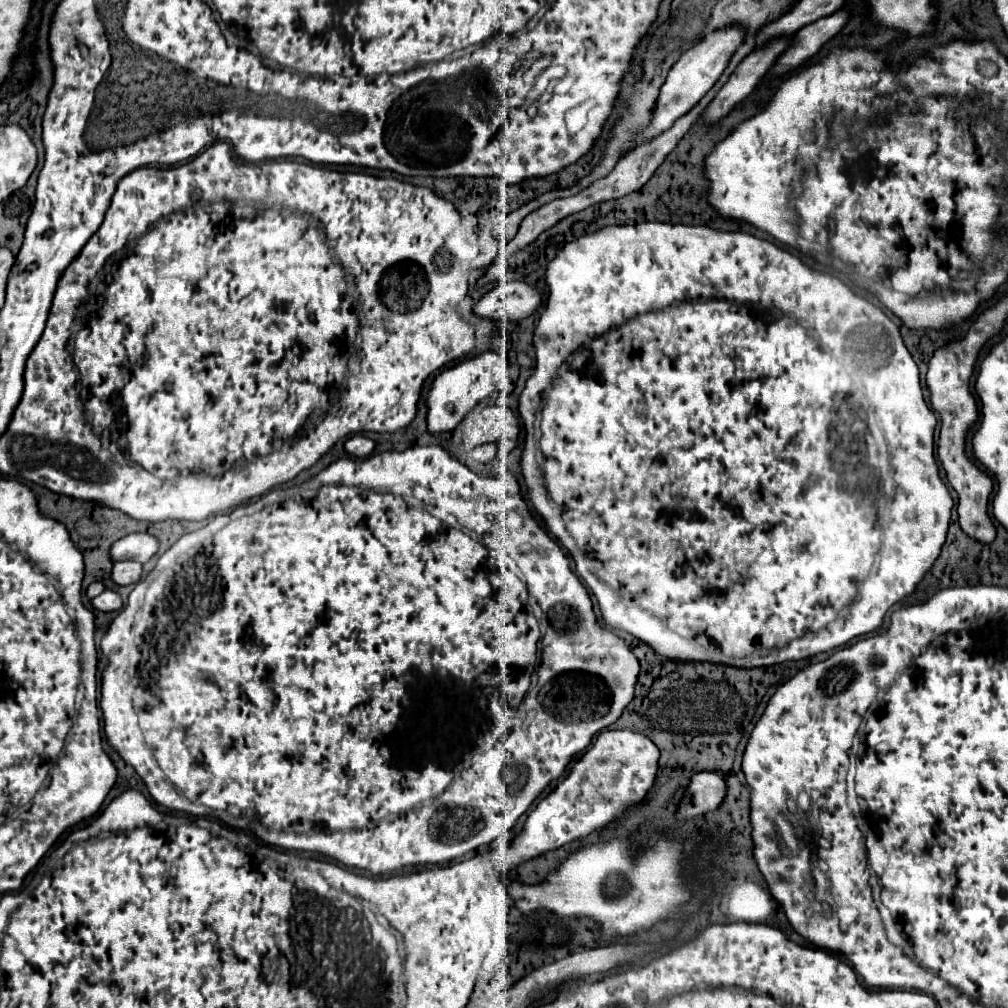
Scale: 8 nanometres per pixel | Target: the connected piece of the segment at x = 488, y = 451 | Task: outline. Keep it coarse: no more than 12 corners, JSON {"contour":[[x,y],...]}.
{"contour":[[485,444],[471,450],[479,462],[491,462],[499,456],[497,444]]}

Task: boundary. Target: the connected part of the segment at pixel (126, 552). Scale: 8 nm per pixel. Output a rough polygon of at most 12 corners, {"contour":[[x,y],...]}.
{"contour":[[129,534],[111,546],[113,562],[147,562],[159,550],[151,534]]}

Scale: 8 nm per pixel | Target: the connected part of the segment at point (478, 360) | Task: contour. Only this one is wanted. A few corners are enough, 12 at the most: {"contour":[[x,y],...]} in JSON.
{"contour":[[495,350],[437,374],[429,432],[451,432],[495,390],[507,356]]}

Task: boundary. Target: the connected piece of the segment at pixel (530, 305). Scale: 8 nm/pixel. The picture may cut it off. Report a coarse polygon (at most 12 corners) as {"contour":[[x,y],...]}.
{"contour":[[525,282],[499,284],[475,306],[481,318],[521,320],[543,302]]}

